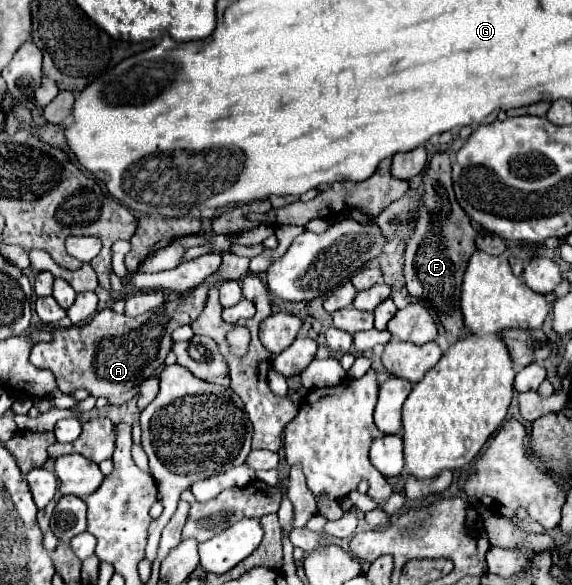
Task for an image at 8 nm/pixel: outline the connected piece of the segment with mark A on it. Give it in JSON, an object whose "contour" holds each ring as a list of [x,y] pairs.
{"contour":[[[208,278],[186,296],[170,300],[158,310],[150,310],[138,318],[104,308],[102,312],[96,312],[82,328],[54,328],[50,342],[40,342],[32,348],[30,362],[38,368],[52,370],[62,392],[84,388],[96,398],[104,396],[112,406],[122,406],[138,394],[140,382],[162,366],[166,354],[170,352],[174,328],[190,324],[198,318],[202,306],[206,304],[208,290],[214,286],[214,278]]]}

